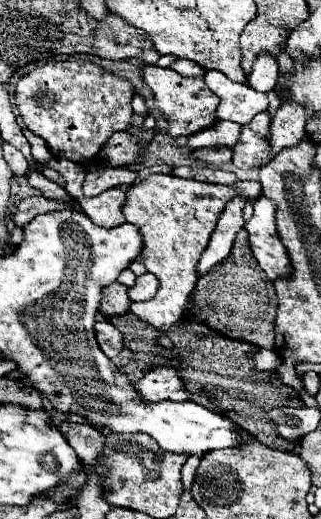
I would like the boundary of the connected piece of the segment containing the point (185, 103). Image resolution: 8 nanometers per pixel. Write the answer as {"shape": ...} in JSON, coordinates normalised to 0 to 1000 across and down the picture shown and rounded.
{"shape":[[[436,127],[436,143],[474,173],[480,208],[523,235],[517,258],[530,266],[592,262],[617,250],[636,250],[636,243],[660,243],[673,235],[667,204],[679,204],[679,189],[667,189],[667,177],[642,166],[642,158],[629,158],[629,146],[567,146],[536,131],[498,127]]]}

